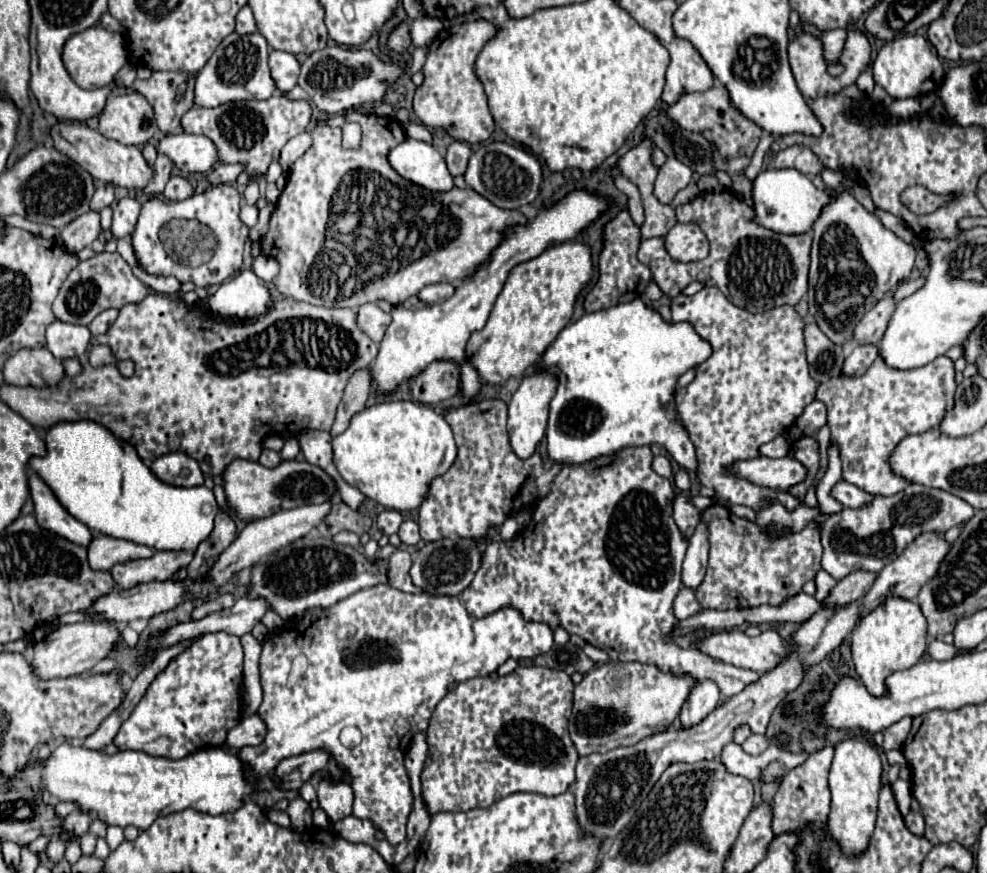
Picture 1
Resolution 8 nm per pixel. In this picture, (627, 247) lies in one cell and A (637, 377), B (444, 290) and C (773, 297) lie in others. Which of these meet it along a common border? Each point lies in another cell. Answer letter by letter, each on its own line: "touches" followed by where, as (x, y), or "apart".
A: touches (613, 305)
B: apart
C: touches (642, 262)

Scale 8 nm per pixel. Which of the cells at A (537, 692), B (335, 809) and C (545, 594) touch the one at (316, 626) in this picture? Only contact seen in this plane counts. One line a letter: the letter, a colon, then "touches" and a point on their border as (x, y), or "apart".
A: touches (451, 691)
B: touches (353, 797)
C: touches (500, 609)

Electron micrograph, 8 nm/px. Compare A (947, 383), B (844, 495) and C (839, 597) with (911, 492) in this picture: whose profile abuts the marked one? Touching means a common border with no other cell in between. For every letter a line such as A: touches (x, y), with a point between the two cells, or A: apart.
A: touches (891, 495)
B: touches (859, 507)
C: touches (857, 570)

